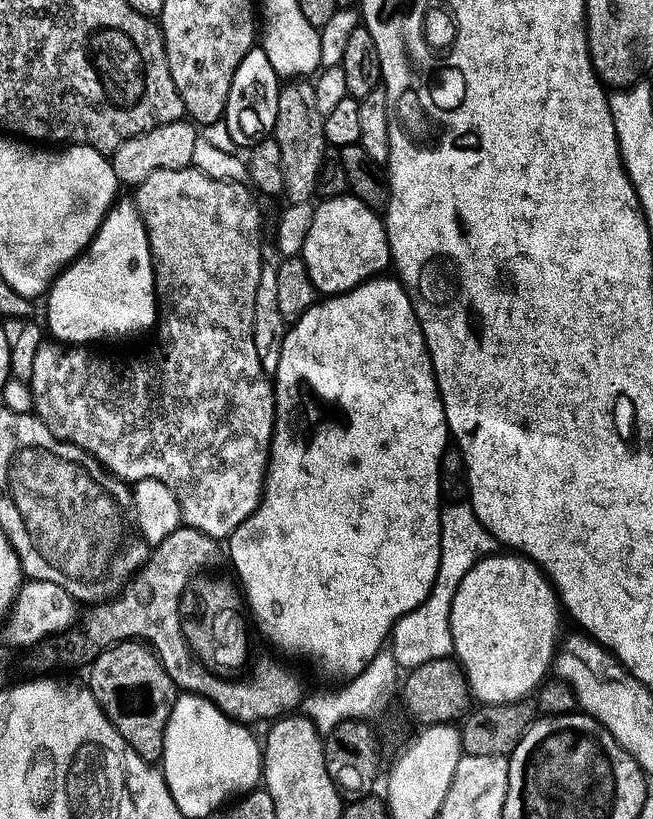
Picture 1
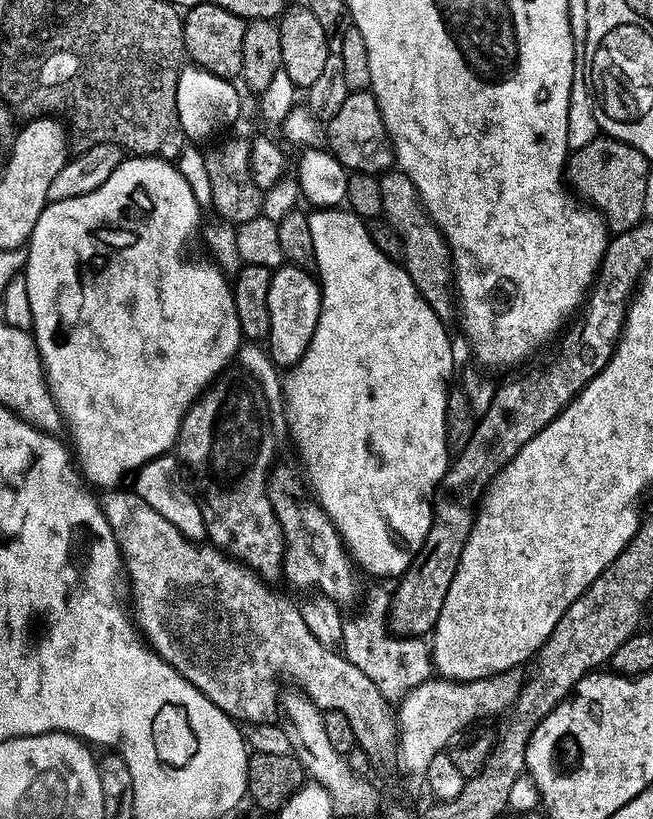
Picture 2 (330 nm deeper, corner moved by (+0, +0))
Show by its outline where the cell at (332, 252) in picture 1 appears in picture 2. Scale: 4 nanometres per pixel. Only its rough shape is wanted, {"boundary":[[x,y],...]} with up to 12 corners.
{"boundary":[[300,266],[273,271],[270,355],[291,370],[310,350],[324,293]]}

